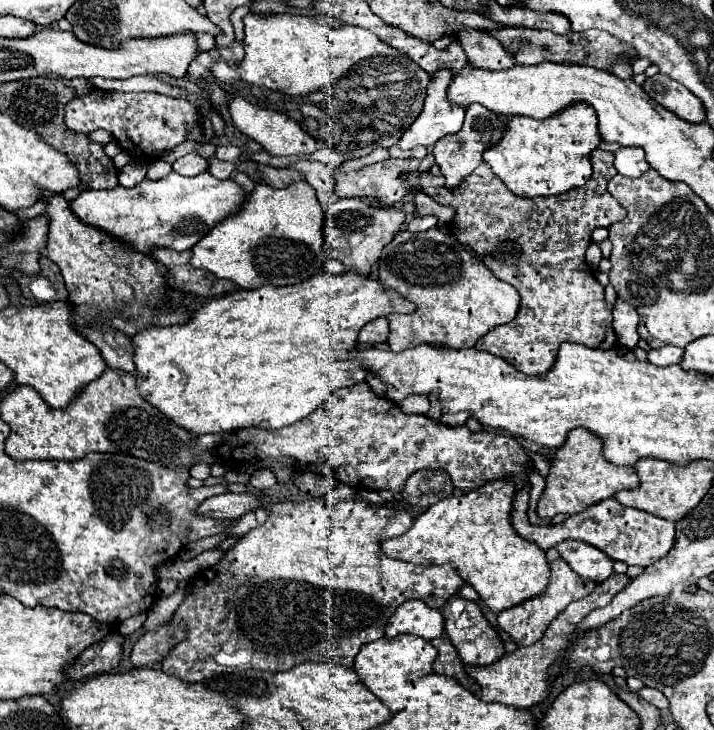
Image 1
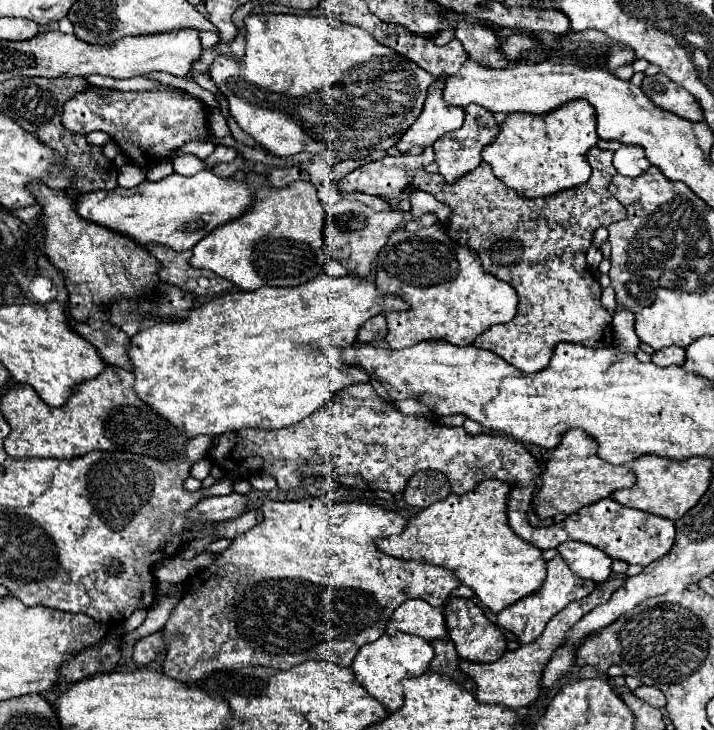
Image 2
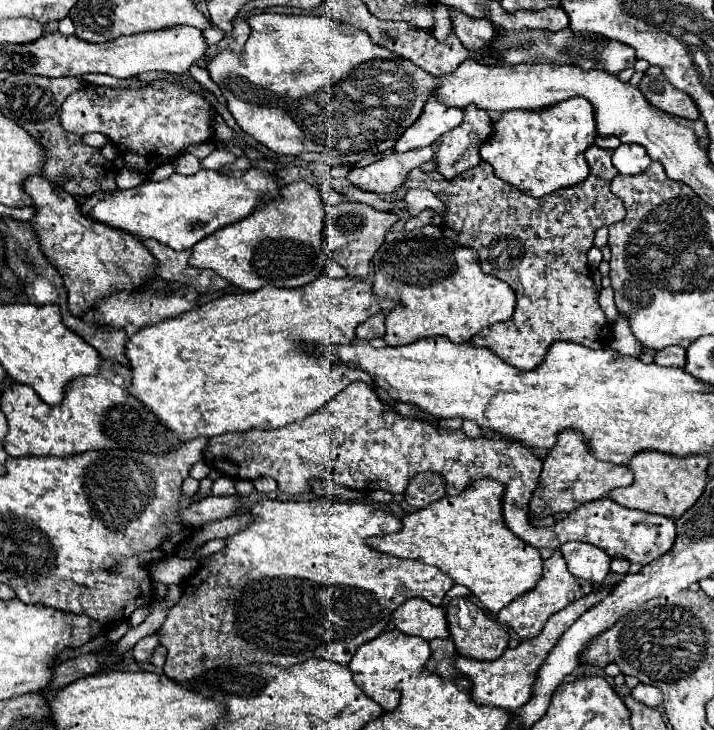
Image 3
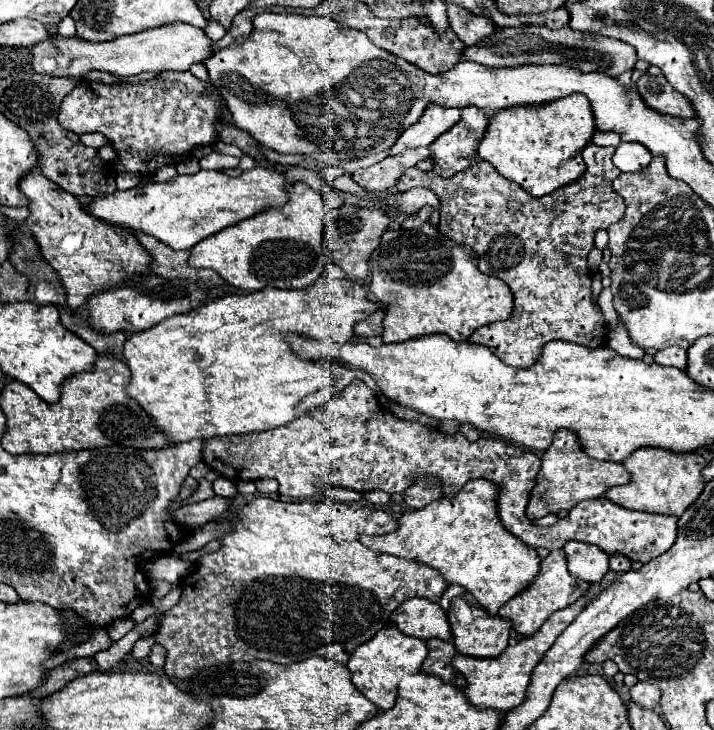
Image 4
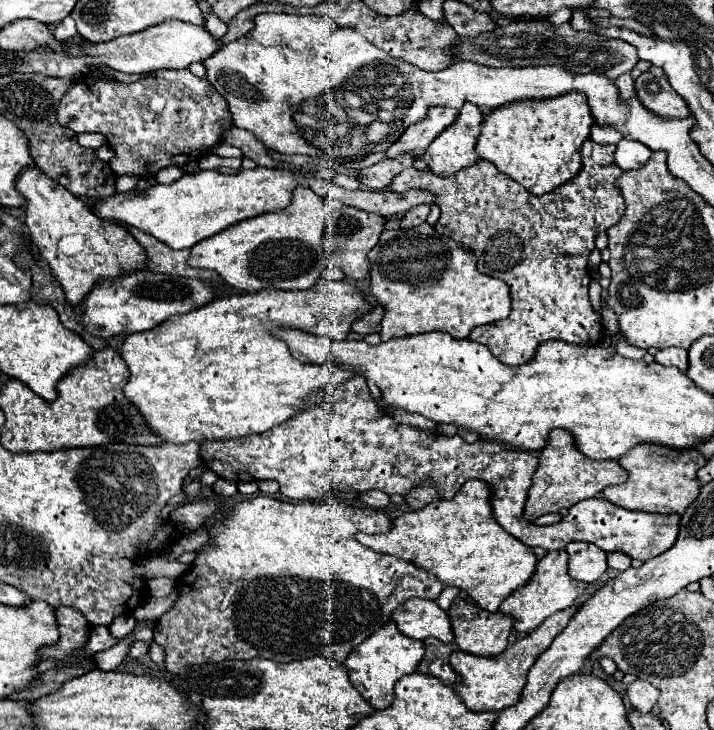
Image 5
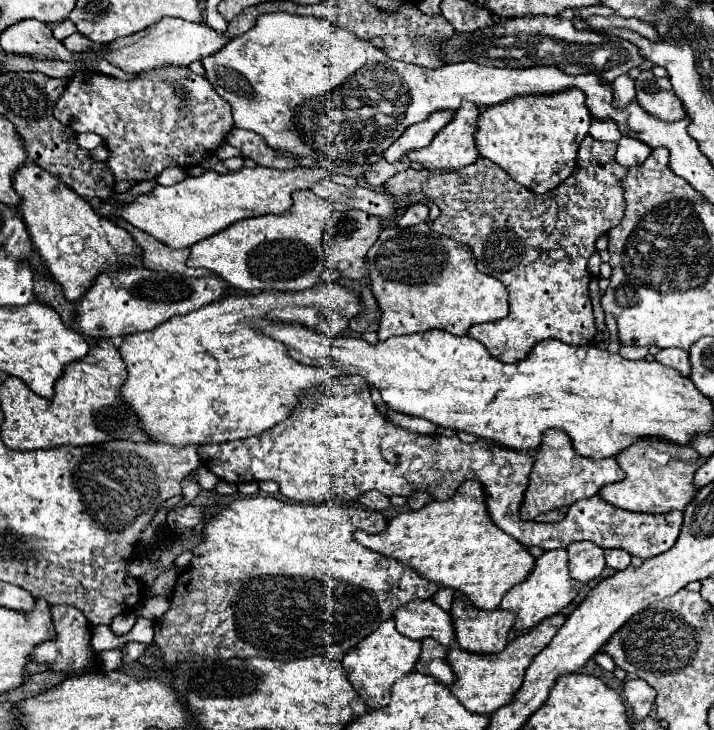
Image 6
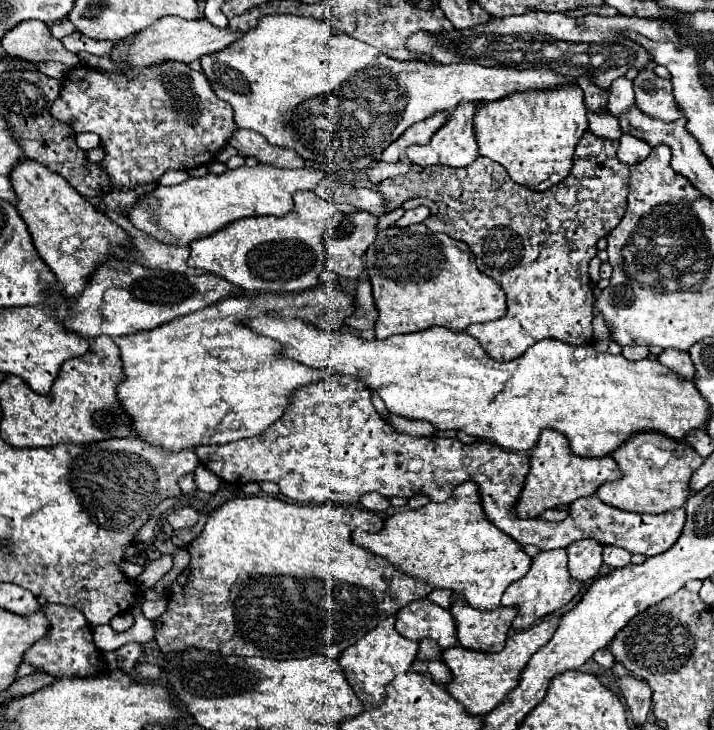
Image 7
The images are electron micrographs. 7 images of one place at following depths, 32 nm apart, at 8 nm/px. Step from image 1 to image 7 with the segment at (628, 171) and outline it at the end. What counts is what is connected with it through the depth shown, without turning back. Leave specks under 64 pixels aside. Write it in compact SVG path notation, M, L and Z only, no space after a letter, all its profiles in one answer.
M622 134L618 158L626 164L636 164L636 162L644 160L650 154L650 150L652 150L652 146L646 142L640 142L640 138L630 136L630 134Z

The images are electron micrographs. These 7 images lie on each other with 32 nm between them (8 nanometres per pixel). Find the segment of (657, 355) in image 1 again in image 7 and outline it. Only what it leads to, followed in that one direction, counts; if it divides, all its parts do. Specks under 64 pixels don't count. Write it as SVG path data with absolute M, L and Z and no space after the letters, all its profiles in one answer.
M668 348L668 350L664 350L664 352L658 356L658 362L664 364L668 370L676 372L680 378L692 380L692 384L696 384L696 382L694 382L696 368L694 368L694 364L692 364L688 352L676 352L676 350L670 350L670 348Z

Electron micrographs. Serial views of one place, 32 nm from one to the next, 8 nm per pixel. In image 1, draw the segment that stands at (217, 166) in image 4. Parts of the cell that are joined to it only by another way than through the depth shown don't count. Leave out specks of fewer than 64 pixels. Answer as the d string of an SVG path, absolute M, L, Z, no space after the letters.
M218 146L218 150L214 152L214 158L226 160L226 162L238 162L238 156L240 156L238 146Z

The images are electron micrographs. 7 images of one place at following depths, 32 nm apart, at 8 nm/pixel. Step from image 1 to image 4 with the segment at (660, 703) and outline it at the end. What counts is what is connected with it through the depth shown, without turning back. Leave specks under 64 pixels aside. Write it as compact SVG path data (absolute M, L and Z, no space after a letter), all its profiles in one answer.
M636 682L630 688L630 700L638 704L642 710L652 710L660 700L660 690L648 682Z

